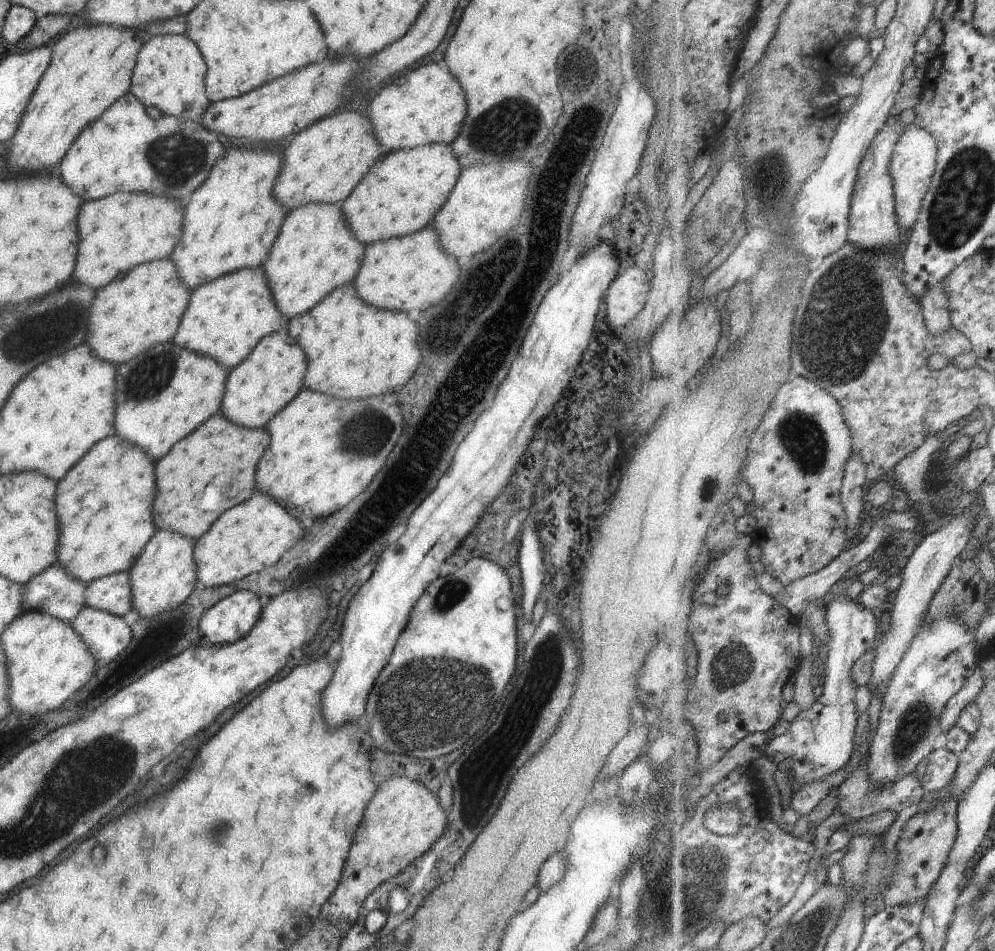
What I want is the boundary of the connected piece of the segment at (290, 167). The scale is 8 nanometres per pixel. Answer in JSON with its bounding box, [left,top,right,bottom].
[271,110,385,211]

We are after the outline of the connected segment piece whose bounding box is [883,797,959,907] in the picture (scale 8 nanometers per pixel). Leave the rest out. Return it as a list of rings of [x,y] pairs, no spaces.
[[[947,797],[945,802],[937,804],[933,810],[918,812],[902,828],[902,835],[895,844],[899,848],[899,866],[892,885],[884,894],[884,906],[896,907],[901,904],[915,904],[930,894],[935,882],[939,880],[951,850],[955,848],[958,838],[958,800]]]

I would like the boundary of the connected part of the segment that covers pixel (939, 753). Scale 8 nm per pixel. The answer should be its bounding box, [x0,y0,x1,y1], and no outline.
[921,745,959,793]

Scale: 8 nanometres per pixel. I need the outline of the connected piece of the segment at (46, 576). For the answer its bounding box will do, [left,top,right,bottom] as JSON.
[22,562,86,622]

